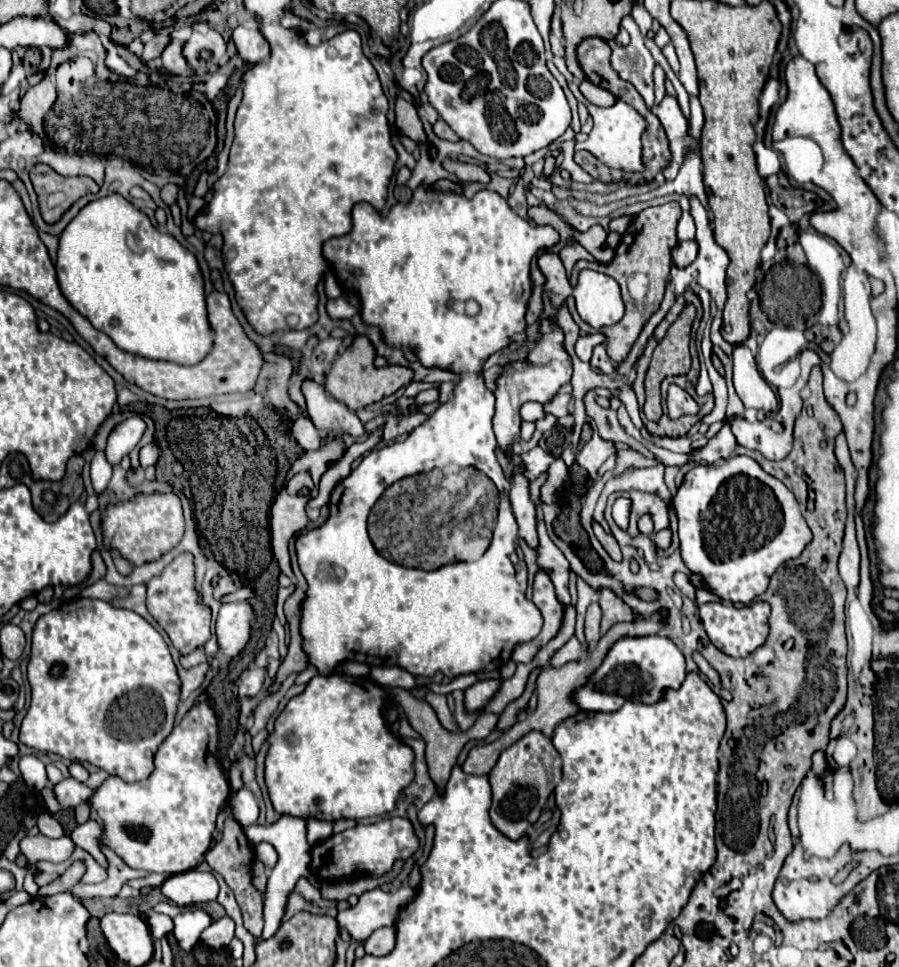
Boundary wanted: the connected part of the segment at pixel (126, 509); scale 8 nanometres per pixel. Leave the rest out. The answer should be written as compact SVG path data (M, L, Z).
M173 494L137 496L135 500L107 506L101 526L105 548L117 548L133 564L143 564L159 558L181 540L183 536L181 502Z

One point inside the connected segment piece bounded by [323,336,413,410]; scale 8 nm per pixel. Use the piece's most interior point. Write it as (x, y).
(353, 379)

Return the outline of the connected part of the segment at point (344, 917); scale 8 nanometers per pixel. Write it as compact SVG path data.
M401 886L397 892L389 894L381 888L367 890L359 896L359 902L355 908L341 910L337 914L339 928L347 930L351 938L355 940L367 940L373 930L381 926L393 926L399 910L413 902L417 896L417 890L411 886Z

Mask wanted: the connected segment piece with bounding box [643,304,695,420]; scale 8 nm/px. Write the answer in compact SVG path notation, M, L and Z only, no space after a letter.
M687 304L679 318L671 324L667 336L657 346L647 378L645 378L645 392L647 400L643 406L643 412L649 420L661 418L661 382L665 376L677 376L685 374L691 366L689 356L689 340L691 340L691 324L695 318L695 306Z

